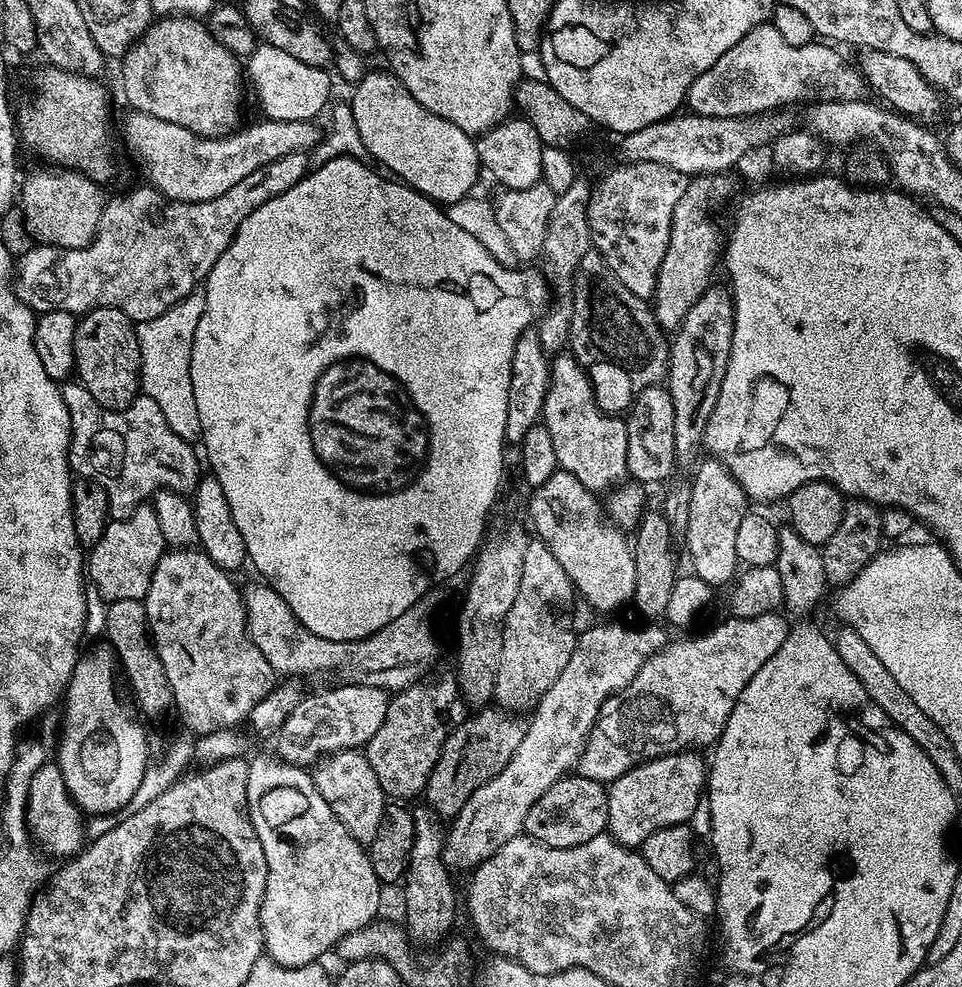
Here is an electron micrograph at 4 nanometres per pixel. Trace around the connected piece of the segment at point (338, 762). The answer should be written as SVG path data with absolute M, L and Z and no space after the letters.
M355 748L342 749L323 757L311 769L310 775L318 794L326 798L326 806L334 810L338 822L342 822L342 826L346 826L348 833L360 844L369 844L378 832L378 822L382 820L386 797L367 755Z

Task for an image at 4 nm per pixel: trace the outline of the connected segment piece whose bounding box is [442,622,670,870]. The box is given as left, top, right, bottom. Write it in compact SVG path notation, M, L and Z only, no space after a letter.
M648 622L643 626L645 628L636 629L623 628L620 624L600 624L597 628L586 629L585 632L583 629L577 635L574 654L570 654L570 662L566 662L554 686L550 686L544 697L537 700L536 707L531 713L532 721L527 721L522 742L518 742L518 750L512 755L510 762L506 762L503 770L494 778L490 778L490 782L478 786L478 790L470 794L466 806L462 806L459 814L451 817L449 824L452 825L447 825L442 853L444 863L449 869L477 868L499 848L506 846L510 838L523 833L526 814L530 814L530 806L534 806L534 802L538 802L538 798L542 798L542 794L546 794L546 790L550 790L550 786L554 786L554 782L567 775L580 760L584 743L588 741L588 735L600 713L600 708L604 705L605 698L614 692L621 692L634 678L634 674L638 674L644 661L669 643L670 636L659 628L659 623Z

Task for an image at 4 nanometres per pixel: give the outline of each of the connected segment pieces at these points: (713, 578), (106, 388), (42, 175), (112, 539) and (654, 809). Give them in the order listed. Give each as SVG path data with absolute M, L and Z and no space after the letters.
M715 458L707 459L701 462L696 476L691 477L688 521L682 530L682 536L685 546L688 547L688 560L692 563L691 571L695 576L713 586L724 583L727 585L738 572L734 534L738 534L738 526L750 510L750 501L725 464Z
M95 308L76 321L74 334L75 375L103 408L123 412L136 401L140 387L140 343L136 324L117 308Z
M57 167L52 172L32 172L23 177L18 188L18 206L24 212L26 230L30 230L36 244L49 244L55 248L84 248L94 237L100 225L106 203L105 189L79 170Z
M151 503L139 504L120 520L109 519L102 538L91 545L86 556L86 576L96 587L104 602L113 600L143 600L150 590L150 578L166 551L162 526L158 526L155 507Z
M685 750L675 752L669 756L659 756L653 760L626 770L622 778L611 781L607 785L608 790L608 826L607 831L612 839L618 841L624 848L639 849L646 838L656 830L663 827L672 827L675 824L689 823L694 808L698 806L699 800L706 792L706 760L700 757L701 753L696 750Z

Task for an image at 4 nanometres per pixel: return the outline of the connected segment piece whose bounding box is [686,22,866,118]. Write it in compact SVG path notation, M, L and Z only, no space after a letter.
M771 22L760 24L747 32L706 74L698 74L688 87L687 107L698 116L752 116L768 114L779 104L796 99L811 84L825 88L829 97L837 100L859 100L865 95L866 83L861 73L844 64L828 42L813 42L806 46L790 46Z

